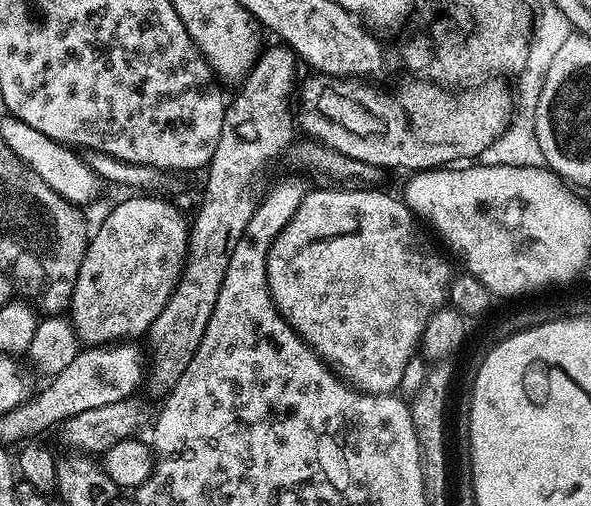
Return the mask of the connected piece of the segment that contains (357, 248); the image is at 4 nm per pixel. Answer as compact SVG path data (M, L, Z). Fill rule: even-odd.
M373 187L353 188L357 189L317 189L314 193L313 190L306 192L301 198L293 217L281 229L281 233L278 234L269 252L267 259L269 290L281 316L313 348L318 357L339 370L340 376L348 384L362 391L392 394L401 388L403 367L406 367L408 360L415 355L427 319L435 310L442 308L446 300L451 272L449 273L449 265L445 262L444 255L425 238L418 218L400 196L392 197L391 194L384 193L381 189L369 189Z

